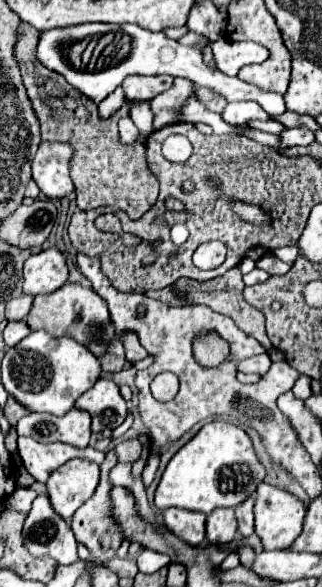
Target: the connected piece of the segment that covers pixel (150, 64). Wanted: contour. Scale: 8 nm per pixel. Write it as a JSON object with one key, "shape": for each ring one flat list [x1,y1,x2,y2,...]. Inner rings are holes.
{"shape":[[84,23,72,25,64,29,48,29,42,31,36,45,36,59,60,73,74,89,80,89,88,99,96,101,96,105,106,99,128,75,172,75,190,79,198,87,208,87,228,101,256,101,268,115,282,115,286,111,284,97,276,91,264,91,250,83,240,81,238,77,228,77,218,69,210,69,202,61,204,43,198,45,180,45,174,39,164,37,164,33,152,33,138,25,110,25,110,23],[84,41,84,51,76,53,72,43]]}

